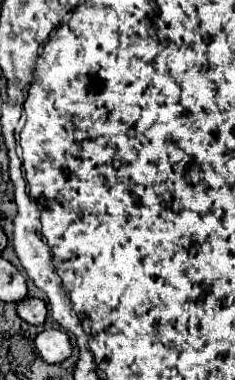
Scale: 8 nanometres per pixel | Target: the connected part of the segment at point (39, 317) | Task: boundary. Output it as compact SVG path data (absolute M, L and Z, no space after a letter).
M24 298L18 304L18 316L28 324L44 324L46 320L46 304L38 298Z

